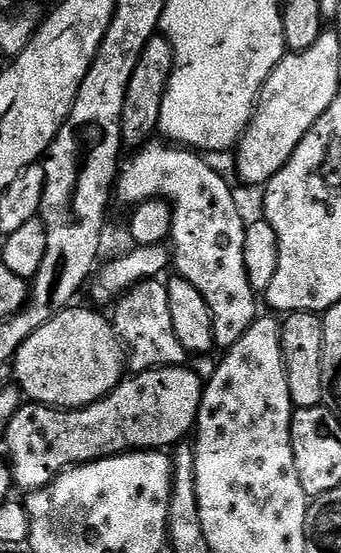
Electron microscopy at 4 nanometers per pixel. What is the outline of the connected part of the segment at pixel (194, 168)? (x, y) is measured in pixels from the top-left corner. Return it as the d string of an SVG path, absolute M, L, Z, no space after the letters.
M150 141L134 150L120 164L115 184L115 199L128 205L149 199L164 199L173 208L171 263L176 274L191 281L211 309L215 344L228 349L258 318L258 296L247 281L247 265L243 265L243 237L247 226L241 220L237 199L229 183L193 149L182 149L168 142Z

